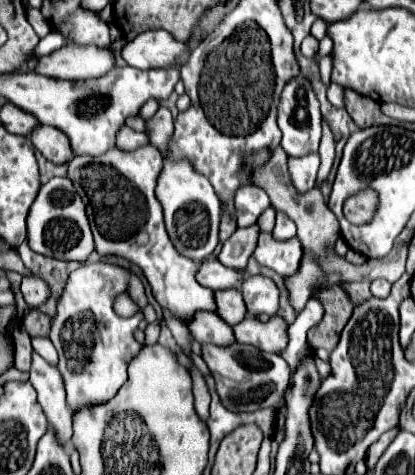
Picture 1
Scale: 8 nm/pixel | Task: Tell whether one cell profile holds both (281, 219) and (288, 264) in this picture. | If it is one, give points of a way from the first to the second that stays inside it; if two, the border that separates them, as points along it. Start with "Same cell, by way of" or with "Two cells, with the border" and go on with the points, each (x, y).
Two cells, with the border (271, 233), (271, 235), (276, 240), (279, 241), (286, 241), (296, 236)

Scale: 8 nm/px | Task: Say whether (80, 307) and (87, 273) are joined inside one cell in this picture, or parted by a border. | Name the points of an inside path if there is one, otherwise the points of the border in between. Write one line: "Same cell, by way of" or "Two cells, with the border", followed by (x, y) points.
Same cell, by way of (81, 290)

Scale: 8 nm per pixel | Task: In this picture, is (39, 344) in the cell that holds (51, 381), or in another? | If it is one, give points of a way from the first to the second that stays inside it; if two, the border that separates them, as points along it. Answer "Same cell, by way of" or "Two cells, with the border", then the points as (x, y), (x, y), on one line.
Two cells, with the border (33, 351), (38, 352), (38, 354), (40, 354), (40, 356), (42, 356), (42, 358), (46, 362), (48, 362), (48, 364), (57, 365)

